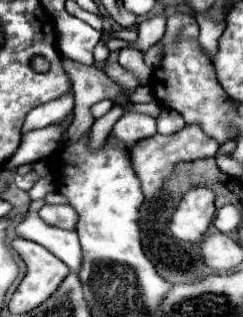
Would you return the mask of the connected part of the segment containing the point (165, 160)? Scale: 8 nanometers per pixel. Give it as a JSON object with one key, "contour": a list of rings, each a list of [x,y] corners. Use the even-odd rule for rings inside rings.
{"contour":[[[185,124],[185,128],[181,128],[179,132],[175,134],[169,134],[169,136],[163,136],[163,134],[155,134],[147,140],[141,140],[131,152],[131,158],[133,158],[133,164],[137,168],[137,176],[141,178],[141,184],[143,184],[143,194],[145,198],[157,198],[161,194],[161,188],[163,188],[163,182],[167,180],[167,176],[171,174],[171,166],[175,162],[181,162],[181,160],[197,160],[197,158],[211,158],[219,152],[219,142],[211,136],[207,136],[199,124]]]}

